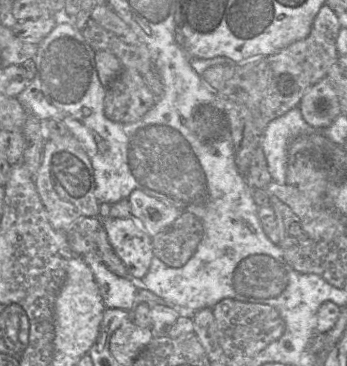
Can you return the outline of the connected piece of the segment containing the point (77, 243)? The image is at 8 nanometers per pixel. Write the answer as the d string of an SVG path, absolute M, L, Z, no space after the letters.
M101 218L79 219L66 231L66 238L74 255L83 257L93 254L115 275L130 278L126 267L108 241Z

